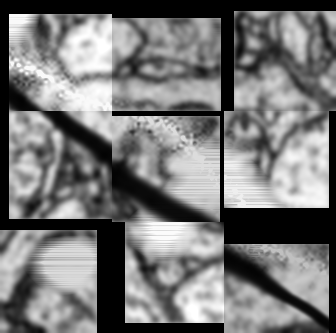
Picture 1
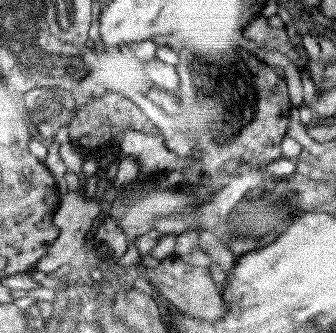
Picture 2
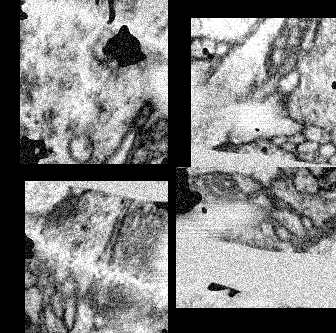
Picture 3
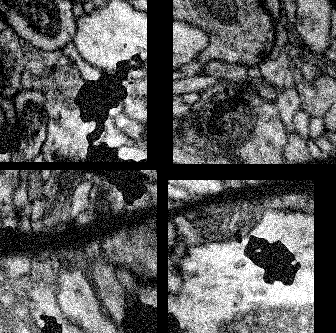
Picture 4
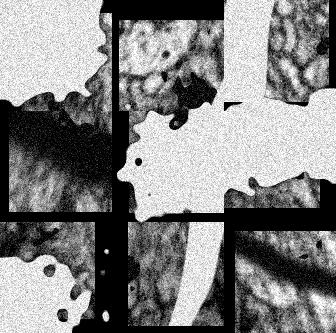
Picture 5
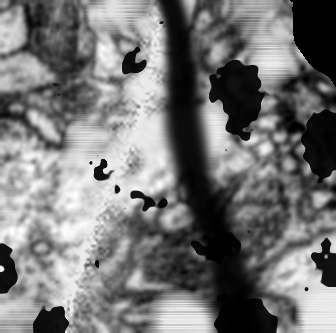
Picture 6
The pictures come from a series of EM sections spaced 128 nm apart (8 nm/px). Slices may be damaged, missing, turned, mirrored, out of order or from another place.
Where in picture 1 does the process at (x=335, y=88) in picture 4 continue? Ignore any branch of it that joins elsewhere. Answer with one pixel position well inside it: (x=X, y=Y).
(x=269, y=91)

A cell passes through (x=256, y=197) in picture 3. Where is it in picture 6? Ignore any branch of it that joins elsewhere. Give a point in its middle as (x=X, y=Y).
(x=79, y=96)

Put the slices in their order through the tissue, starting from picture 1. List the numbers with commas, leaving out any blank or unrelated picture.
1, 4, 2, 5, 6, 3

